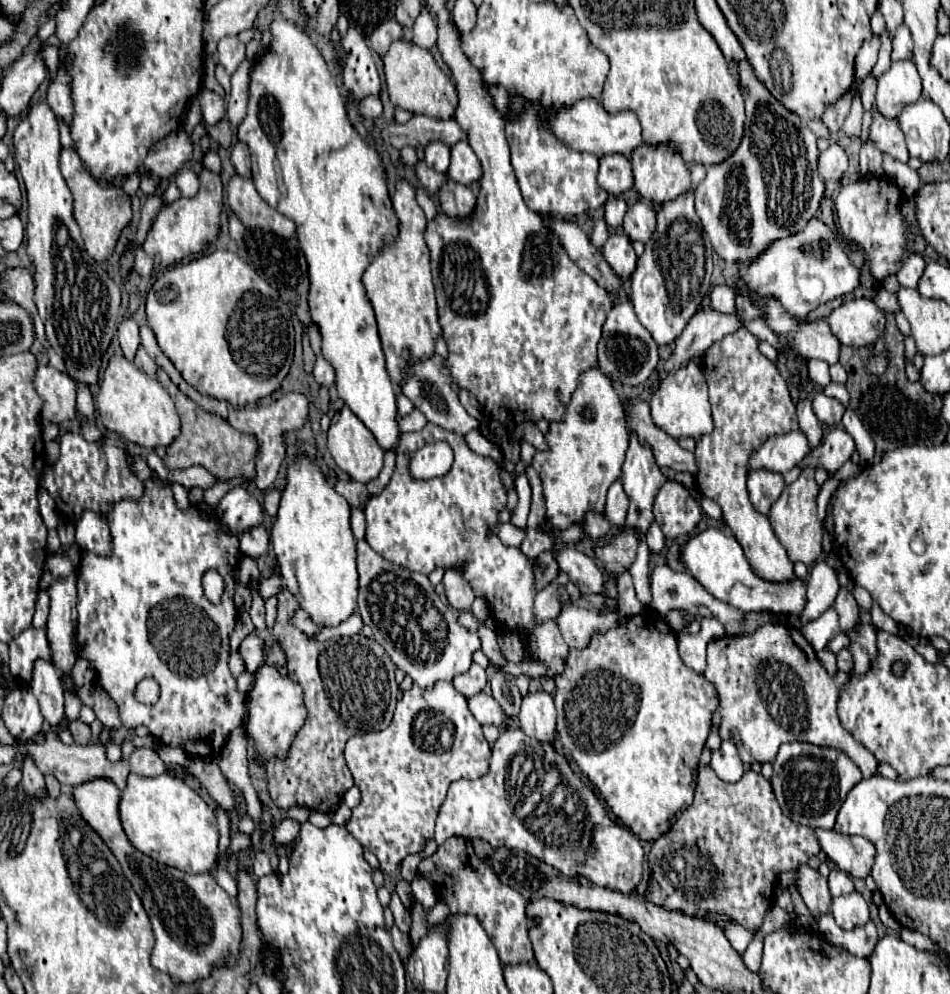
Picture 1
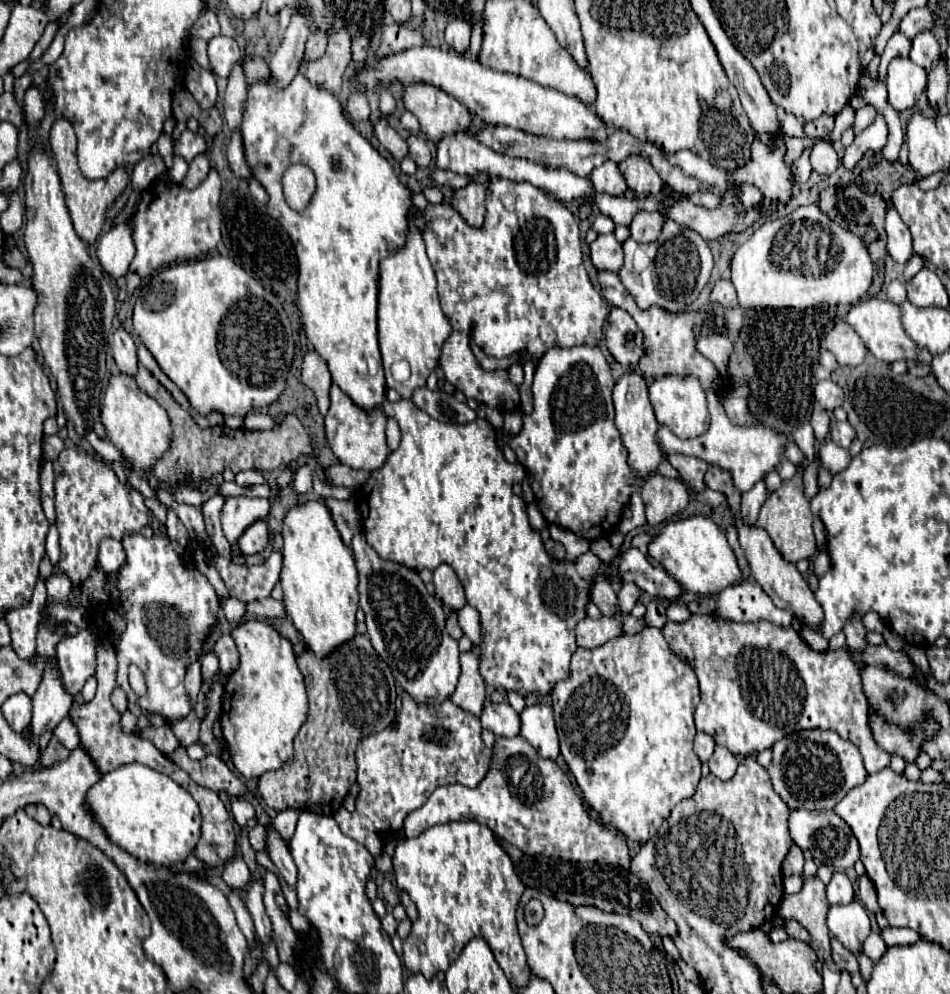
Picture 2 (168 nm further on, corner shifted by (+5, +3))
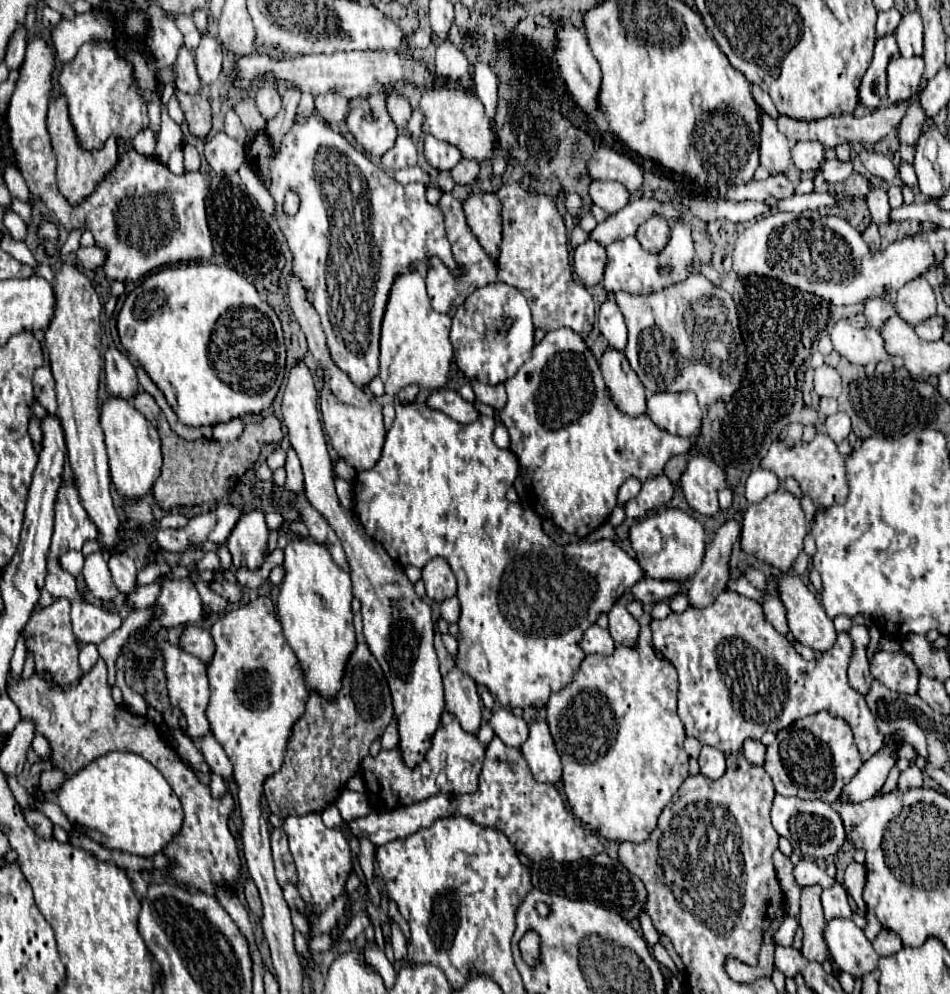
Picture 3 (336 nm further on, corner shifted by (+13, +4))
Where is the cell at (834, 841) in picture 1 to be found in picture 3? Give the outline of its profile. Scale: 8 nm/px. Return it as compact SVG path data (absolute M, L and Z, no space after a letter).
M775 793L773 809L771 809L771 821L779 835L787 837L795 851L803 853L805 857L831 857L835 855L843 841L845 841L845 829L839 813L835 807L831 807L825 801L805 801L799 797L785 797Z

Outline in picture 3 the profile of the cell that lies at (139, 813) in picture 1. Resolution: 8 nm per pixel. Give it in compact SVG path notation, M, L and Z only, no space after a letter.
M127 751L105 753L93 759L85 769L69 775L57 789L57 801L65 817L69 819L69 823L77 825L83 833L87 833L97 843L109 849L119 849L119 851L125 851L131 855L143 855L143 857L151 857L163 851L165 843L169 843L169 839L173 839L173 835L179 831L181 819L183 819L181 803L177 795L173 793L171 785L167 783L167 779L147 759Z

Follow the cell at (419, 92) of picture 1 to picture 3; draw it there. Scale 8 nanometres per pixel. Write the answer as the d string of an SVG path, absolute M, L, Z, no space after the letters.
M461 87L431 89L421 97L421 111L425 115L425 133L455 145L465 159L475 159L479 163L493 159L495 149L499 147L499 139L495 137L493 141L493 121L487 117L483 103L473 91L465 91Z

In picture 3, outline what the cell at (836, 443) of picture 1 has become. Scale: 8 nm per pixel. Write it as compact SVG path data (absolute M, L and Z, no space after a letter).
M835 413L831 417L825 419L825 431L827 435L835 441L841 443L843 439L847 439L847 435L851 433L851 421L847 413Z

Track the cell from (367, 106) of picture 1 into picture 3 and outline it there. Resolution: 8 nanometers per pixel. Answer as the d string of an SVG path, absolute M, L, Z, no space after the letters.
M317 95L315 97L315 113L325 123L341 123L347 115L347 99L339 95Z

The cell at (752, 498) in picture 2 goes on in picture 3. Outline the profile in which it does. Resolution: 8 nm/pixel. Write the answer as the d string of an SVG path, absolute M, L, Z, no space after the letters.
M735 515L717 531L711 547L707 549L703 557L701 569L691 577L691 585L687 593L689 607L705 609L713 605L713 599L725 589L727 579L729 579L727 567L729 567L731 545L739 537L739 531L741 531L739 517L741 515Z

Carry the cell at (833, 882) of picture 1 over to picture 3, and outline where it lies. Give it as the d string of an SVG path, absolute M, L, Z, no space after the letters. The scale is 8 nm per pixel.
M835 883L833 887L825 889L821 895L823 901L823 909L825 909L825 919L837 919L837 917L851 917L851 907L849 907L849 897L847 891L843 889L843 885Z

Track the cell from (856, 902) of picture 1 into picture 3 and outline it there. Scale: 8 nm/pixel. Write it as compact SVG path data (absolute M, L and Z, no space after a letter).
M831 919L825 927L825 941L829 953L841 971L853 977L863 977L877 969L879 955L875 953L871 941L865 937L853 919Z

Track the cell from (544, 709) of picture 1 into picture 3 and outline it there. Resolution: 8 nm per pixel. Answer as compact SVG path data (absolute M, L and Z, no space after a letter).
M533 721L529 725L529 739L521 745L521 753L537 783L557 785L561 781L563 765L545 721Z

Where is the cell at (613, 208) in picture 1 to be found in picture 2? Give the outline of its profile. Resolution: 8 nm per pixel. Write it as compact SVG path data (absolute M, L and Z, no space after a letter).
M599 214L599 216L595 218L595 222L593 222L593 230L595 230L597 234L609 234L609 232L615 230L615 222L613 222L609 216Z

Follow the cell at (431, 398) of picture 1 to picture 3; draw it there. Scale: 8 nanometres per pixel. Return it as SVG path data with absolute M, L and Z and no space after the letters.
M449 389L433 391L431 397L427 399L427 407L443 411L445 415L449 415L451 419L459 423L473 423L479 417L473 403L467 403L459 393L449 391Z

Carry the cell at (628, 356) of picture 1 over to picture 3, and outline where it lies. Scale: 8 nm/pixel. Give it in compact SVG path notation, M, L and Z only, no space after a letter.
M605 301L597 313L597 321L607 343L623 351L627 341L627 329L625 329L625 319L621 315L619 305L615 301Z

